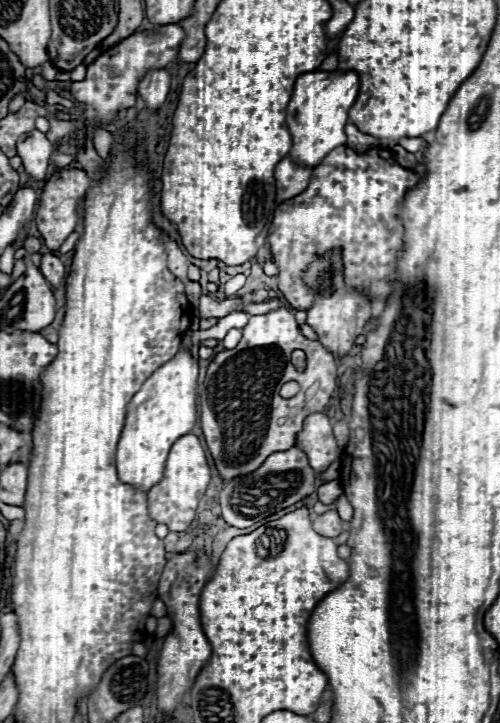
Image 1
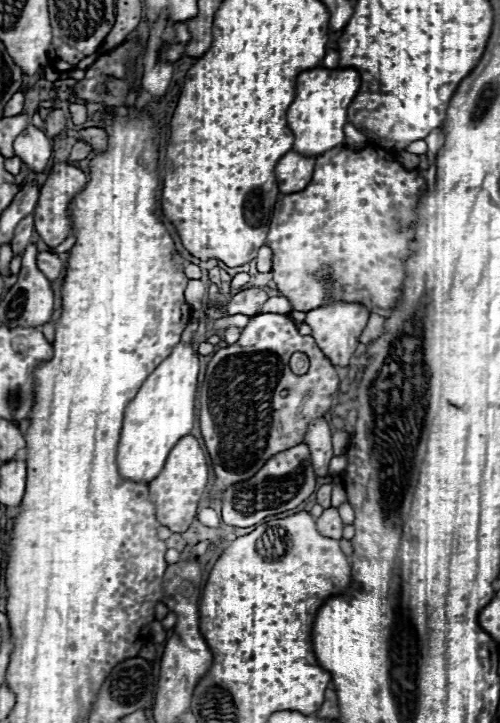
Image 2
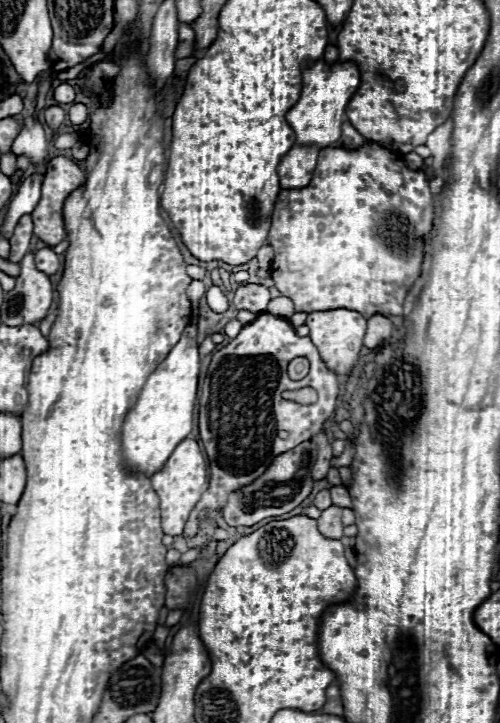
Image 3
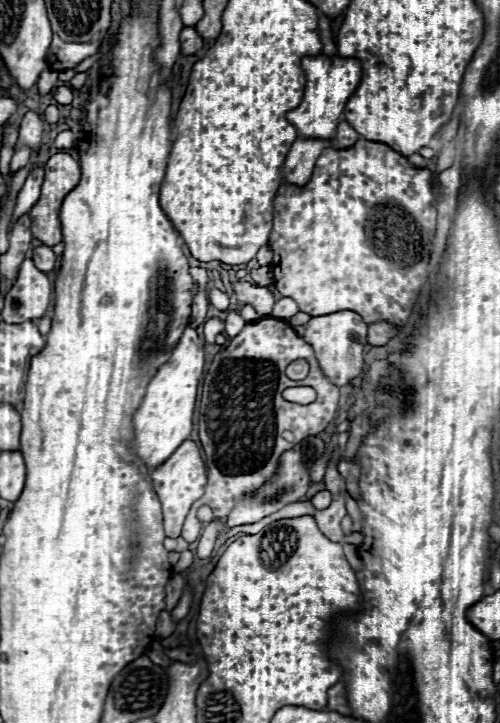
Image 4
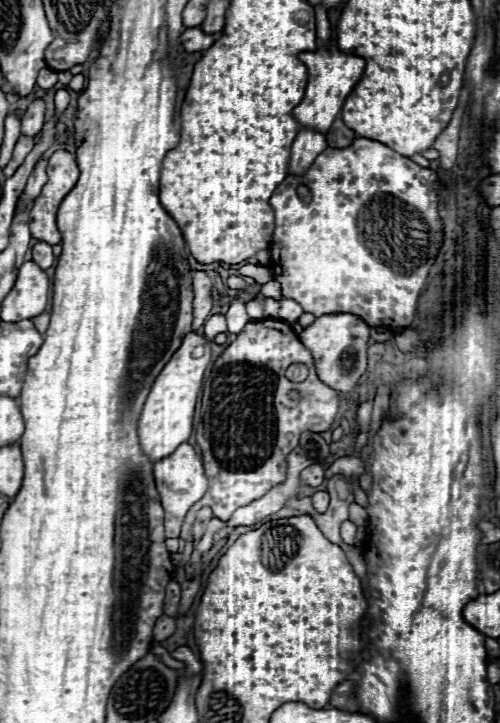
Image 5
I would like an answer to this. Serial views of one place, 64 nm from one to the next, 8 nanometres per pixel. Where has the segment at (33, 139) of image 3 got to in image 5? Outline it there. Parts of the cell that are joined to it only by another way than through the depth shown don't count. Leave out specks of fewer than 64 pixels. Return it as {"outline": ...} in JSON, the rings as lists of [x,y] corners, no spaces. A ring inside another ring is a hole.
{"outline":[[[34,100],[28,110],[22,116],[22,134],[24,136],[32,136],[36,138],[42,130],[44,124],[44,112],[46,112],[46,104],[44,100]]]}

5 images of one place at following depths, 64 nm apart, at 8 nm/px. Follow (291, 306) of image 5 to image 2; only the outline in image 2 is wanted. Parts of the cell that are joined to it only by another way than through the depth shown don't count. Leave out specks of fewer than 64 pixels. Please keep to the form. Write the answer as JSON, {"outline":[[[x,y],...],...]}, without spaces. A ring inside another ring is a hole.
{"outline":[[[274,296],[274,298],[270,298],[270,300],[262,306],[260,312],[262,312],[262,314],[264,314],[264,312],[274,312],[274,314],[286,312],[286,314],[290,314],[290,312],[292,312],[292,306],[290,306],[290,300],[288,300],[288,298],[284,298],[284,296]]]}

